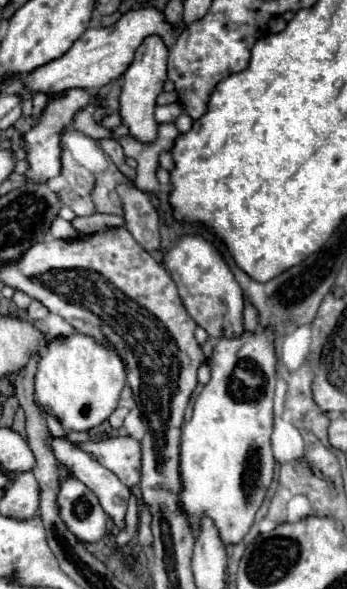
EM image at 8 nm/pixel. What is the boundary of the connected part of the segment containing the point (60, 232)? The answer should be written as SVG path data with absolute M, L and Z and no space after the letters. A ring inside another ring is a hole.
M57 218L55 222L53 222L53 226L51 226L51 236L53 238L63 238L63 240L69 240L69 238L75 238L79 232L71 226L71 222L67 222L67 220L63 220L63 218Z

